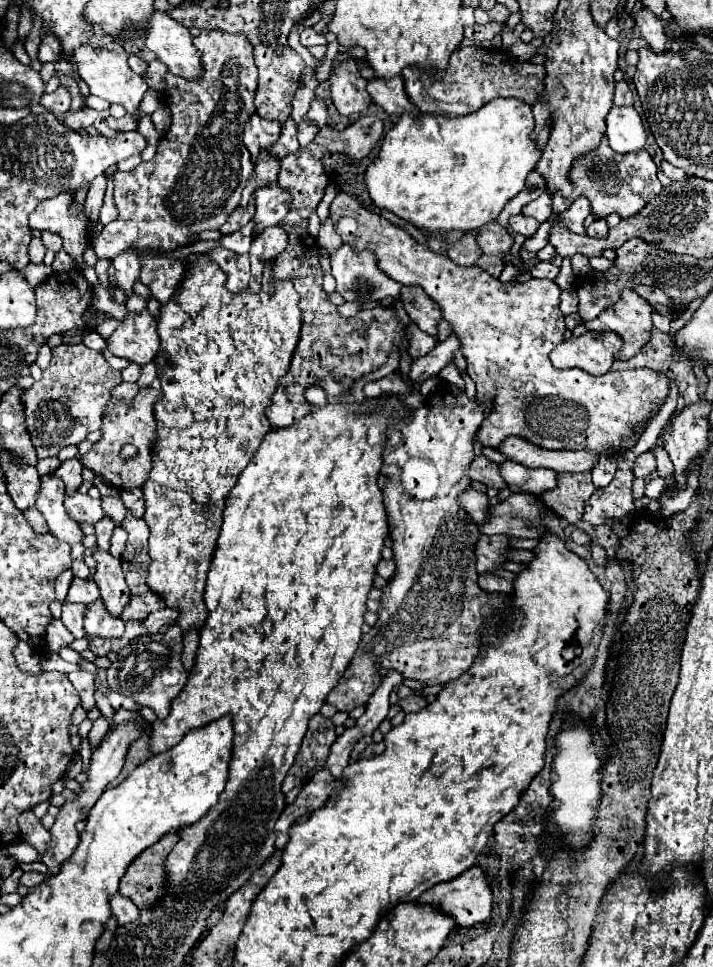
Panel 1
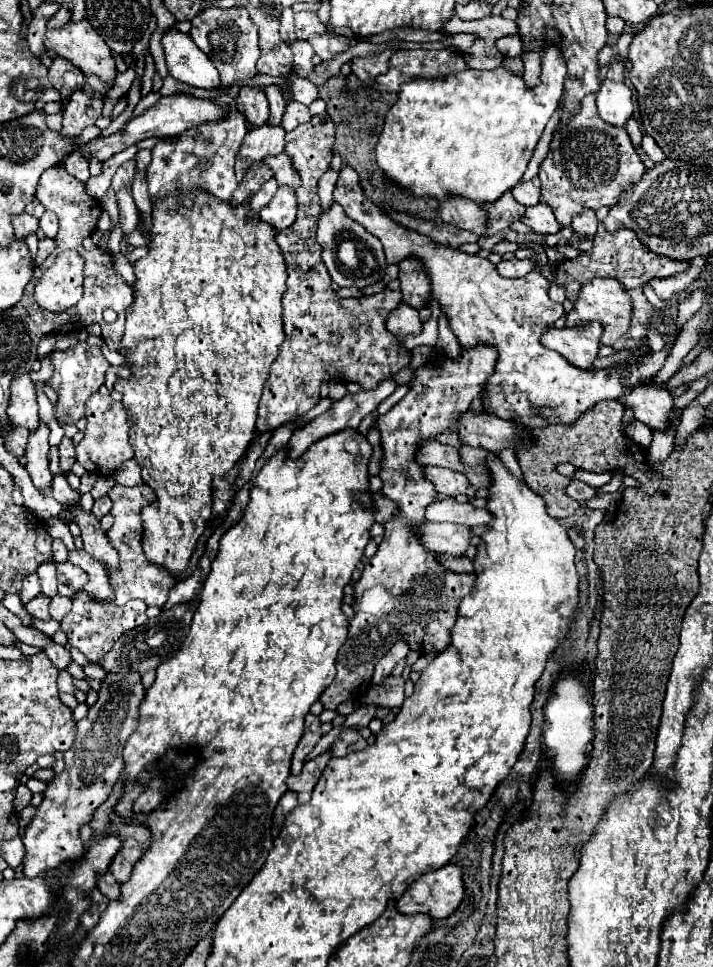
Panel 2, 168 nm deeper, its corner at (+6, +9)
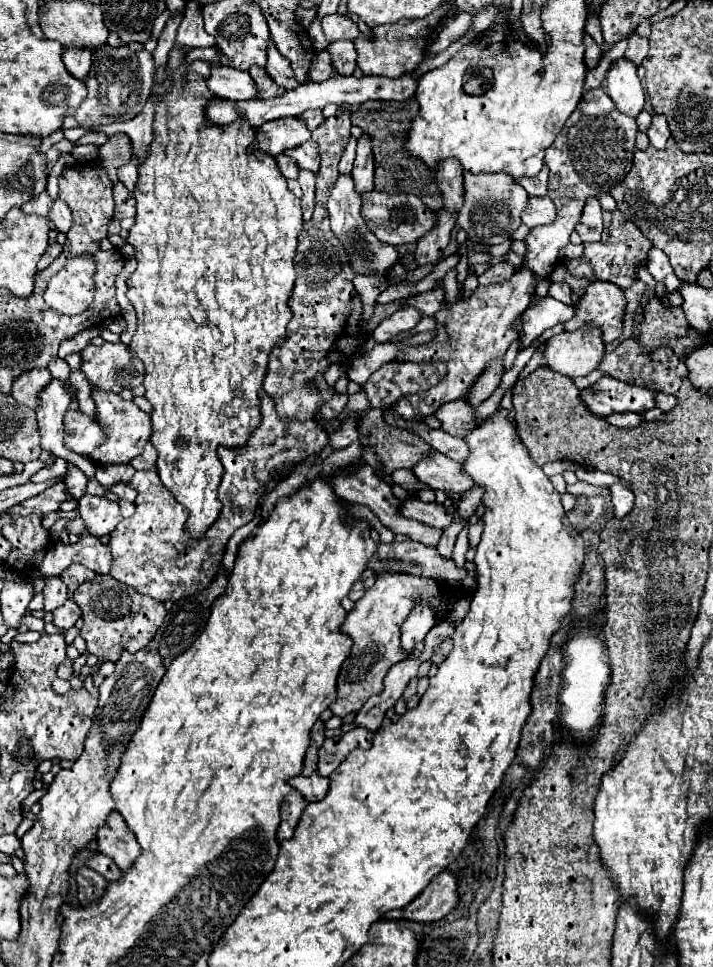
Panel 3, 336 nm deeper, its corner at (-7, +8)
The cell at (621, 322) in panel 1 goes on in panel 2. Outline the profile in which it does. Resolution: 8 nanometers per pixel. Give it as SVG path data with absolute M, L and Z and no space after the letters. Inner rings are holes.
M592 279L580 289L572 315L584 323L600 321L604 327L600 343L614 345L630 327L632 301L616 279Z

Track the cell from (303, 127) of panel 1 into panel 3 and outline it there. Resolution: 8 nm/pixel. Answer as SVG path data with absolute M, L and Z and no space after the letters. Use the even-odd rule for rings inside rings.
M307 110L307 112L299 114L297 118L299 118L299 120L305 120L309 130L315 130L317 126L321 126L321 124L325 122L325 116L323 116L323 112L321 112L321 110Z

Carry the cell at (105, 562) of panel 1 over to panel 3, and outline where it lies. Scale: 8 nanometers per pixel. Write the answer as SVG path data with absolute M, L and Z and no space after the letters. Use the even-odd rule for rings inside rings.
M91 494L79 498L79 514L85 522L87 532L93 536L111 534L117 528L119 520L123 518L117 502L109 502L107 498Z

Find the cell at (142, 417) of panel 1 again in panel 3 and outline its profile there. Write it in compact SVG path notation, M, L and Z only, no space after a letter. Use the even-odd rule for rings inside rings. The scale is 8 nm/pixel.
M91 392L95 400L95 410L97 410L97 422L103 426L105 432L105 442L93 450L89 456L97 464L129 464L131 458L143 452L143 446L149 442L151 432L153 432L153 422L151 416L145 414L139 406L133 402L123 400L119 394L113 392Z

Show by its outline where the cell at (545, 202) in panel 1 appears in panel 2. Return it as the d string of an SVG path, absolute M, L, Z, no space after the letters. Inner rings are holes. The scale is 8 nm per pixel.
M532 177L530 181L520 181L514 189L512 195L516 197L518 203L530 207L530 205L538 205L540 203L540 179Z

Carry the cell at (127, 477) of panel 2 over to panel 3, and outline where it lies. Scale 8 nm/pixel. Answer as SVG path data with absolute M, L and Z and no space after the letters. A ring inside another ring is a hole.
M149 442L149 444L145 444L143 454L139 454L139 456L135 456L131 460L131 466L135 470L153 470L155 468L155 462L157 462L157 450Z

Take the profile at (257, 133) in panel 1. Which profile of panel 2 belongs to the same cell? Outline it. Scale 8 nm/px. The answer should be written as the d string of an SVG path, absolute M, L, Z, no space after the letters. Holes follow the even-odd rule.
M242 87L240 95L236 99L238 109L244 113L244 117L256 127L256 125L264 125L268 121L270 115L270 107L268 107L268 99L264 95L262 89L252 89L252 87Z

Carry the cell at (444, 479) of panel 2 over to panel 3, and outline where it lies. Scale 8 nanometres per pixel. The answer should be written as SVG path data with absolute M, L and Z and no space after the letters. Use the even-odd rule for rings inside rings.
M433 452L431 458L421 460L413 468L413 472L423 484L427 484L433 490L441 490L447 496L461 494L473 486L473 478L465 474L455 460L449 460L439 452Z

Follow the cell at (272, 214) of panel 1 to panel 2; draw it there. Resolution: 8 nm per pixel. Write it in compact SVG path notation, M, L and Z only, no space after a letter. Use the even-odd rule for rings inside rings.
M280 153L280 155L270 155L264 159L272 169L274 169L274 179L278 179L280 185L288 183L292 187L298 187L300 185L300 175L298 171L292 167L292 161L286 153Z

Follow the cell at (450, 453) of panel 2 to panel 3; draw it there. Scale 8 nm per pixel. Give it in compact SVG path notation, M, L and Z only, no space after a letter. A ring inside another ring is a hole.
M361 390L359 394L355 394L355 396L349 396L349 402L347 402L345 412L343 412L337 420L331 420L329 424L325 424L325 430L327 430L327 432L333 432L333 430L339 426L339 420L341 420L345 414L349 414L351 410L363 412L363 416L361 416L361 420L359 420L359 434L361 434L359 440L361 440L363 446L369 444L369 446L375 448L375 452L377 452L377 456L381 458L381 462L383 462L383 466L385 466L387 472L393 472L393 470L397 470L397 468L413 470L415 464L419 464L419 460L431 456L431 446L429 446L421 436L411 434L409 430L401 430L401 428L395 428L395 426L387 424L385 418L383 418L383 410L381 410L381 408L371 408L371 406L369 406L369 400L367 400L367 396L365 396L363 390Z

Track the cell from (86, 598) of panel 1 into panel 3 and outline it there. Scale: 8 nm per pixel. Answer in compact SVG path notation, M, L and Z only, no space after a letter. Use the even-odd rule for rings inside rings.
M71 564L63 574L61 574L61 580L67 584L69 588L69 594L73 594L83 582L89 582L95 578L95 572L81 566L81 564Z

